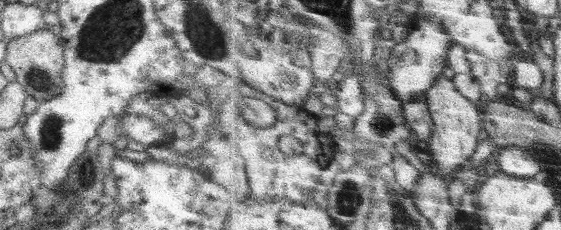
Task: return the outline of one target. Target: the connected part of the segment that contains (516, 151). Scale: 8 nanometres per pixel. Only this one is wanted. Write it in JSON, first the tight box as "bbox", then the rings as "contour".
{"bbox":[500,147,542,178],"contour":[[[506,147],[500,156],[502,171],[522,178],[534,178],[541,173],[542,164],[534,154],[521,147]]]}

